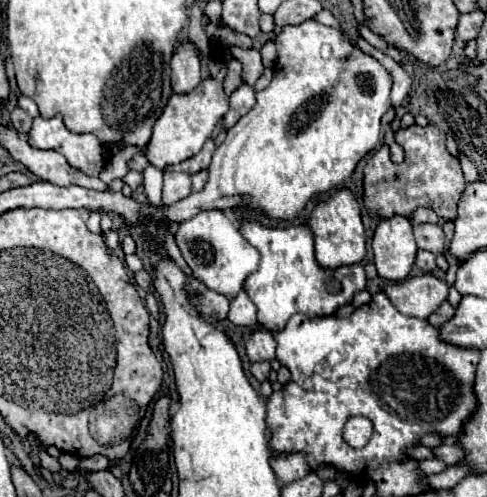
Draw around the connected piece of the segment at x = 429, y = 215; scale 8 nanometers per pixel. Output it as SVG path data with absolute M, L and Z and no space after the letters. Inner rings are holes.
M417 208L417 210L411 214L411 222L413 222L413 224L423 224L423 222L437 224L437 222L439 222L439 216L437 216L431 208Z

